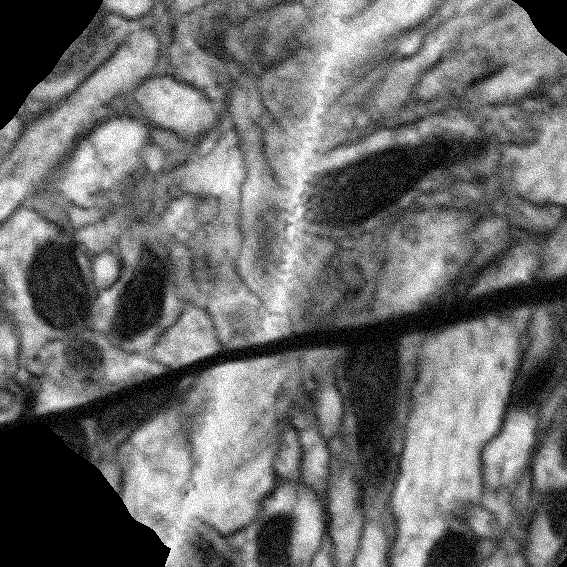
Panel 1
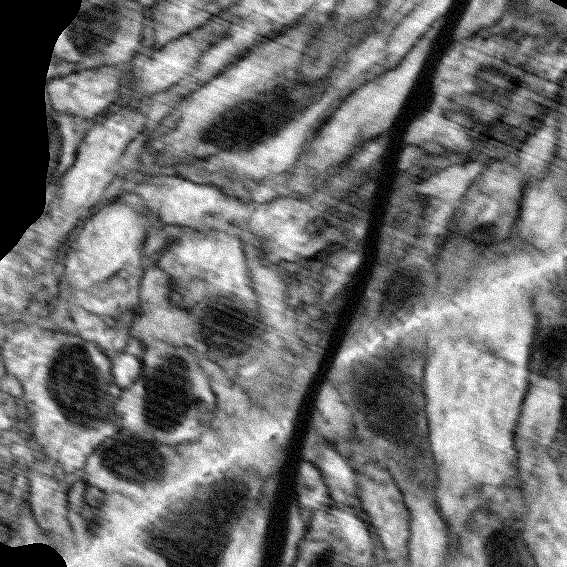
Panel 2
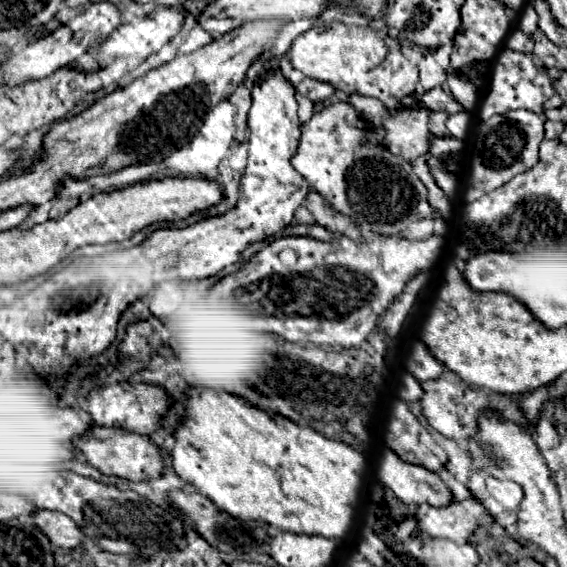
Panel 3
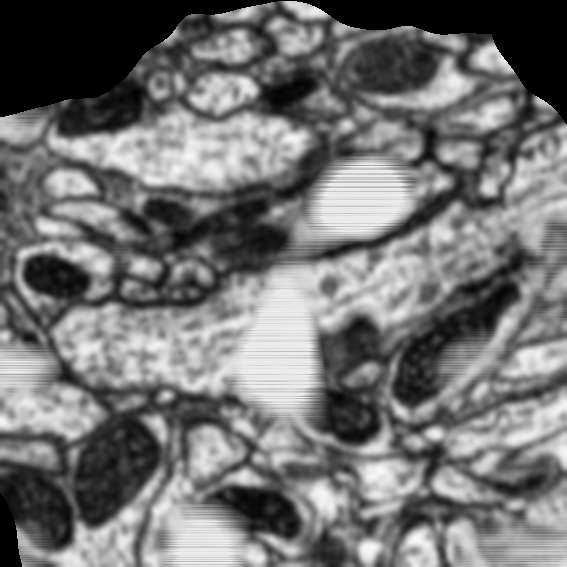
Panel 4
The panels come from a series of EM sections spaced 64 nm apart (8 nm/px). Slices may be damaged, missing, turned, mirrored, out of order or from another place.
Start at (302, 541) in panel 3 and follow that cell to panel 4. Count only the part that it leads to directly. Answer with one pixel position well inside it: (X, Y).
(215, 92)

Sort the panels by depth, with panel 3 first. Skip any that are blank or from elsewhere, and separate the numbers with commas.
3, 2, 1, 4

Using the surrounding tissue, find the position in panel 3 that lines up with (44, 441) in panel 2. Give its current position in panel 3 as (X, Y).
(526, 67)

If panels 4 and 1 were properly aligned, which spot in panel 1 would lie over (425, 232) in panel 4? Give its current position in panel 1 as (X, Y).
(467, 264)

